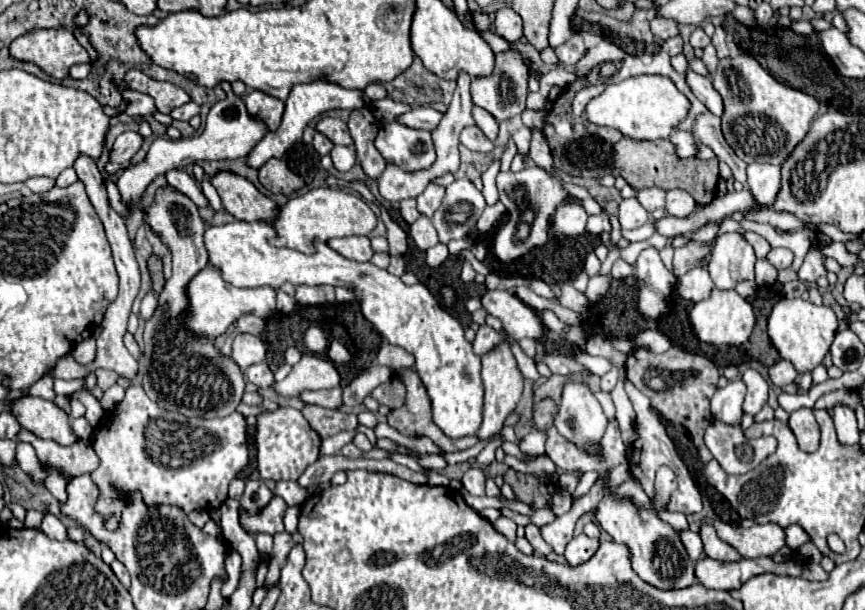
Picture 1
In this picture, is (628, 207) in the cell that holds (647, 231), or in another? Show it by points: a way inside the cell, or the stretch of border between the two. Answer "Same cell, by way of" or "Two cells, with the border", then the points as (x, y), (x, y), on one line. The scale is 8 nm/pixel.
Two cells, with the border (621, 230), (639, 229), (649, 221), (649, 218), (652, 215)

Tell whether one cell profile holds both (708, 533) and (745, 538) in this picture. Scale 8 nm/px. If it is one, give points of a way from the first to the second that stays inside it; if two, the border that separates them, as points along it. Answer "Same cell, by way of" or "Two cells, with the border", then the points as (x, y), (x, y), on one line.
Two cells, with the border (713, 523), (717, 529), (718, 537), (732, 545), (743, 558)

